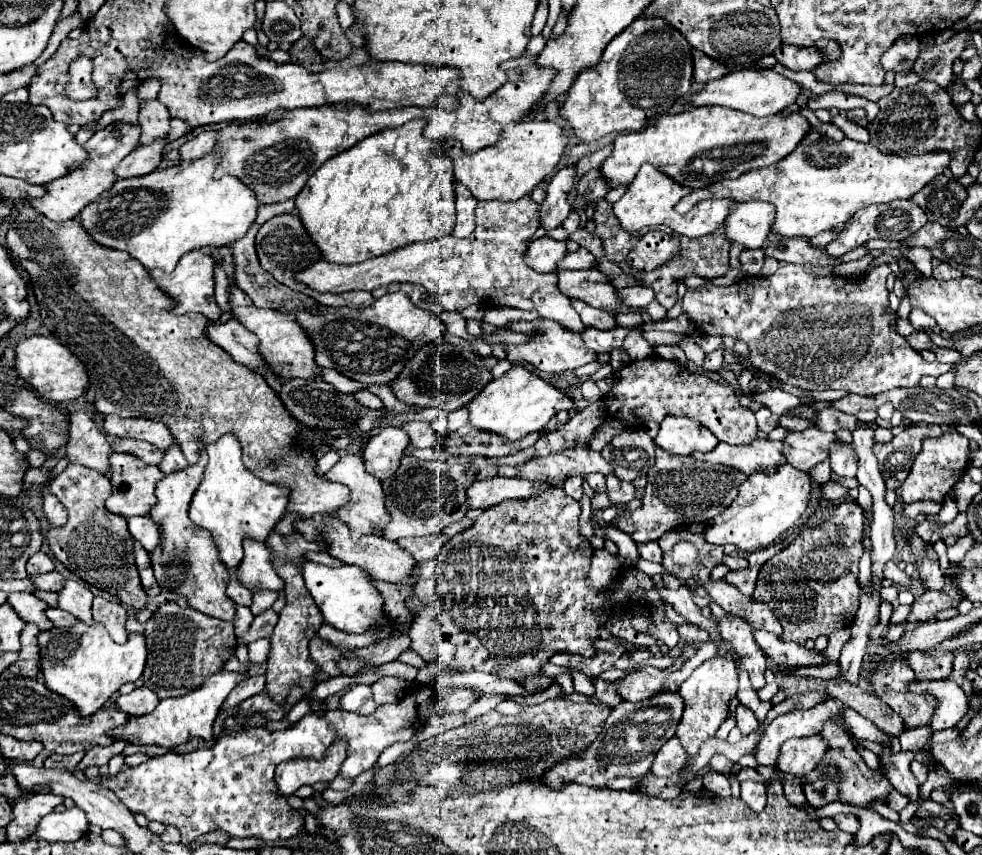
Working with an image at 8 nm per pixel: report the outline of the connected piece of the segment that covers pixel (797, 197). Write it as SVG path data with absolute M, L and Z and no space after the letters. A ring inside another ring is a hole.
M810 132L804 138L804 142L800 142L800 146L778 164L746 172L736 180L722 180L722 190L716 196L718 198L728 196L736 202L750 202L750 200L770 202L776 206L776 222L772 226L774 232L786 238L794 238L794 236L812 238L838 224L844 224L848 218L852 218L852 214L856 214L864 206L892 202L896 198L912 198L924 186L930 186L932 180L948 168L948 164L950 164L948 152L924 152L920 156L894 156L872 148L872 144L856 142L850 138L836 142L832 138L820 136L818 132Z

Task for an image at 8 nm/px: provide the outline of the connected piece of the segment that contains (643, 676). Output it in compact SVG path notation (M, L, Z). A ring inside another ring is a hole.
M680 656L666 670L660 670L660 668L654 668L654 666L638 668L626 680L616 682L616 690L624 700L636 700L638 702L638 700L644 700L644 698L652 698L652 696L664 692L662 684L664 684L666 674L680 670L686 662L688 662L688 658Z

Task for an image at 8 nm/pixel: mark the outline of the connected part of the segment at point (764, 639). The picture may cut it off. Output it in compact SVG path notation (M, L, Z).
M764 630L754 632L754 640L762 648L764 656L770 658L776 664L786 664L786 666L796 666L796 664L806 664L806 666L824 666L830 660L824 656L820 650L808 650L796 642L782 642L778 636L768 634Z

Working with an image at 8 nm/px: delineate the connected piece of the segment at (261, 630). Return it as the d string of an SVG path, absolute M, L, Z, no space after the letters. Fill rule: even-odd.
M266 610L266 612L254 616L254 622L252 622L250 630L244 636L238 638L238 644L244 646L244 644L250 644L258 638L270 638L276 622L278 622L278 614L274 610Z

